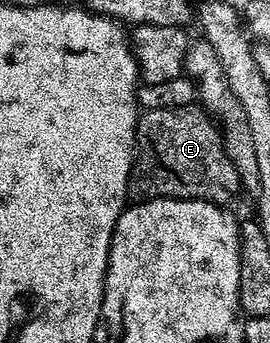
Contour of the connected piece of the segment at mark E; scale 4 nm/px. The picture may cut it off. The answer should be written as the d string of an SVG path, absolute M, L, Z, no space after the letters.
M154 106L149 113L142 115L137 122L137 143L139 163L131 177L131 192L138 201L162 200L205 200L218 206L228 205L228 200L236 198L242 191L241 176L228 157L225 138L218 121L201 106L183 109Z

